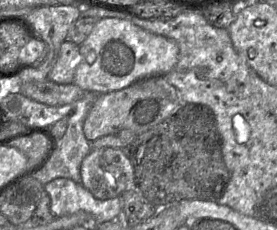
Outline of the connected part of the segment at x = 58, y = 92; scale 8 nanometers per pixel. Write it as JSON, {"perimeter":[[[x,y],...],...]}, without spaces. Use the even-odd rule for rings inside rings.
{"perimeter":[[[47,79],[22,83],[20,93],[45,105],[63,106],[81,99],[85,91],[74,83],[57,84]]]}

